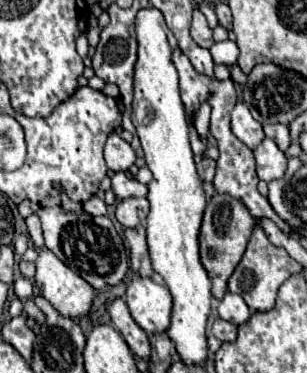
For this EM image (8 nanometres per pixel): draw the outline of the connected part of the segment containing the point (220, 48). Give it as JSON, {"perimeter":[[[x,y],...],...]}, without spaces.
{"perimeter":[[[226,39],[226,41],[220,41],[220,43],[214,43],[210,47],[210,53],[214,57],[214,63],[222,63],[222,65],[234,65],[236,59],[238,59],[238,47],[234,41]]]}

